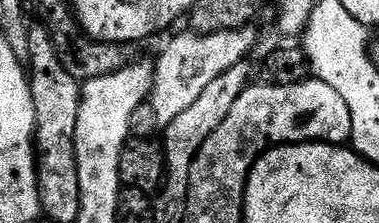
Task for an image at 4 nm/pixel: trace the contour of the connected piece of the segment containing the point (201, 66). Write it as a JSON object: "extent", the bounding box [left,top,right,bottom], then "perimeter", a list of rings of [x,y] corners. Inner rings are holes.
{"extent":[150,26,258,125],"perimeter":[[[246,26],[238,31],[223,31],[213,35],[187,33],[188,35],[174,36],[165,45],[164,52],[154,59],[156,72],[150,96],[150,104],[162,125],[181,116],[194,101],[198,100],[212,81],[251,56],[252,46],[255,48],[258,43],[258,38],[256,39],[252,30],[251,26]]]}

